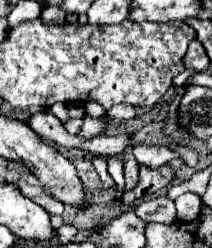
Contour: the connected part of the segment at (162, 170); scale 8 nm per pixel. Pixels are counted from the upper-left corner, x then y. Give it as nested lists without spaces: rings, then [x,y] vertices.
[[[168,163],[162,165],[162,167],[158,167],[158,169],[150,169],[150,167],[146,167],[146,165],[140,165],[140,167],[138,167],[138,173],[140,173],[138,185],[136,185],[134,189],[130,189],[130,191],[124,193],[124,199],[122,199],[122,201],[124,201],[126,205],[132,203],[132,201],[136,201],[136,199],[142,199],[142,197],[146,197],[146,195],[158,193],[160,189],[168,187],[168,185],[176,179],[176,175],[174,175],[174,171],[170,169]]]

